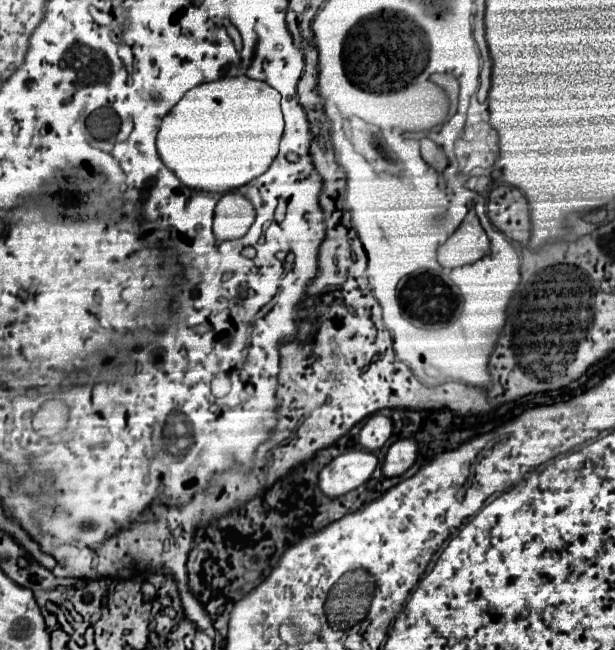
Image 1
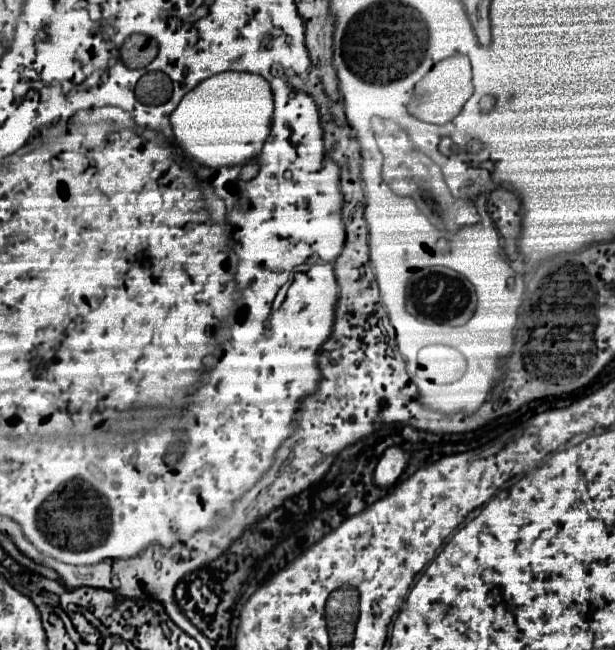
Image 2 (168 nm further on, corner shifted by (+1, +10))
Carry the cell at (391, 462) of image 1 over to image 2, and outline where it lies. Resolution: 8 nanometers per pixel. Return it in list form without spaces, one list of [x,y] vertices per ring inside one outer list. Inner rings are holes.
[[[399,446],[387,448],[383,458],[379,460],[379,466],[375,468],[375,484],[379,488],[393,486],[399,480],[403,468],[405,468],[405,454],[403,454],[403,450]]]

